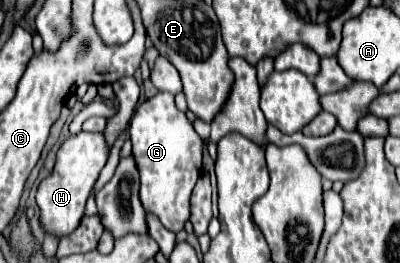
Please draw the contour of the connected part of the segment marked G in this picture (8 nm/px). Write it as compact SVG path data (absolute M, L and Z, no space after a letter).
M158 92L136 108L128 126L132 156L140 170L140 202L146 212L154 214L164 228L180 232L190 218L190 194L202 168L202 138L194 132L192 122L174 104L174 96Z

